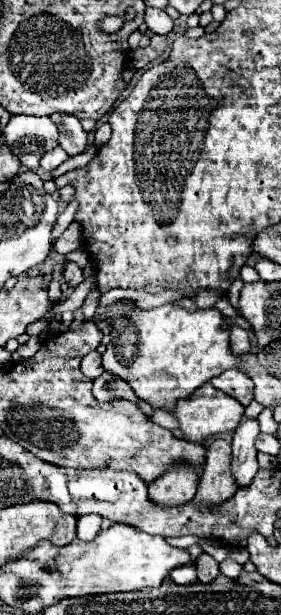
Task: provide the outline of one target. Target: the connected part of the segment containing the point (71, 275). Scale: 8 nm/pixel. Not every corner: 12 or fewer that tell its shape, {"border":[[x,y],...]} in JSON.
{"border":[[67,262],[63,276],[69,288],[83,282],[83,270]]}

